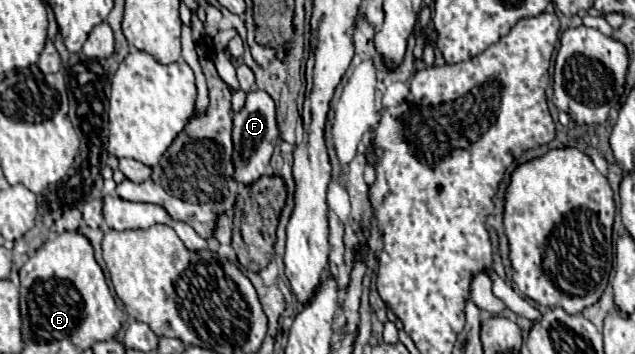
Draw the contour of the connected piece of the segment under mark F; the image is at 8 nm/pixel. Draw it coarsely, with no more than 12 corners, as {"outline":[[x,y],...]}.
{"outline":[[246,93],[234,113],[234,177],[252,185],[278,141],[276,105]]}

